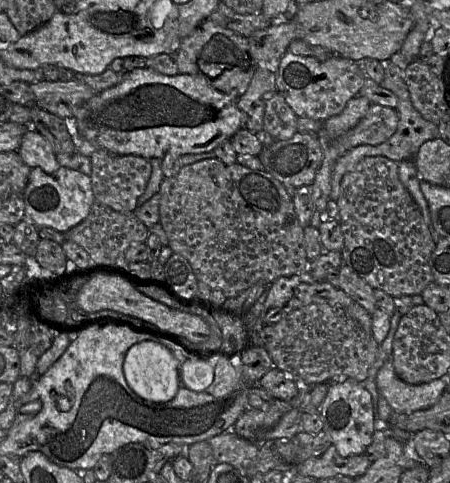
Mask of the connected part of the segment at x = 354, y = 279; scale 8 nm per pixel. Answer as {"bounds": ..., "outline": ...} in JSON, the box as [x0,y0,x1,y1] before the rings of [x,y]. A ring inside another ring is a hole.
{"bounds":[328,264,377,314],"outline":[[[343,264],[337,274],[328,278],[328,282],[339,287],[371,314],[377,309],[374,288],[347,265]]]}

